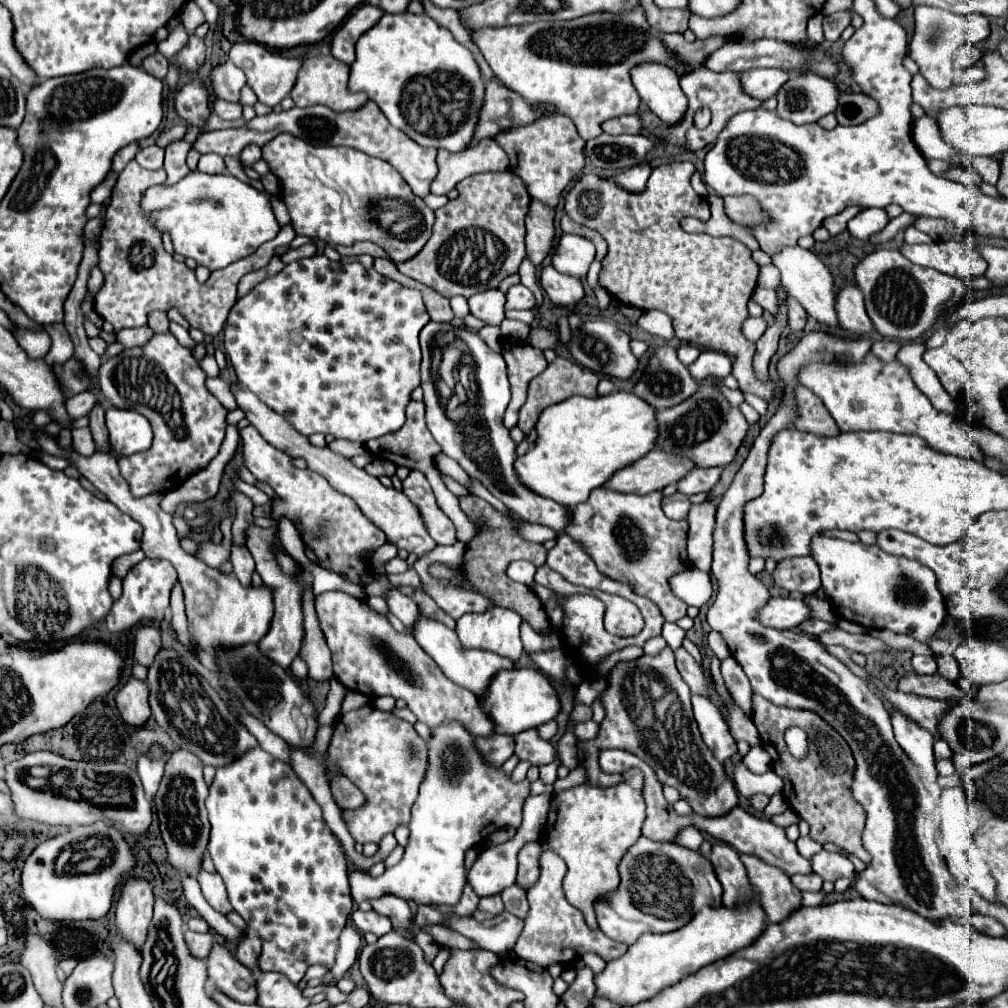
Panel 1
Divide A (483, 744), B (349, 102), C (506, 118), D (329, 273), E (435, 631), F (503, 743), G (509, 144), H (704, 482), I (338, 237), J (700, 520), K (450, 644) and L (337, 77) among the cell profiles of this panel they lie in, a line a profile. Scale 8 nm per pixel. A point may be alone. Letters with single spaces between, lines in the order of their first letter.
A F
B L
C
D
E K
G
H
I
J

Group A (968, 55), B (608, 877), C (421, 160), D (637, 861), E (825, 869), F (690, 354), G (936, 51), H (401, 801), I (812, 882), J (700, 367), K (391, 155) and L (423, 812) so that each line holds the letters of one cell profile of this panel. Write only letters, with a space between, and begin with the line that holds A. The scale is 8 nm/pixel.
A
B
C K
D
E
F
G
H
I
J
L

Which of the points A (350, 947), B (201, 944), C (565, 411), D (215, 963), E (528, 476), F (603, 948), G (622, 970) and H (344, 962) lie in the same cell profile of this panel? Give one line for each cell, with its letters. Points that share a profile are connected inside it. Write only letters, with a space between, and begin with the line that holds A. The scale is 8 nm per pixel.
A H
B
C E
D
F
G

